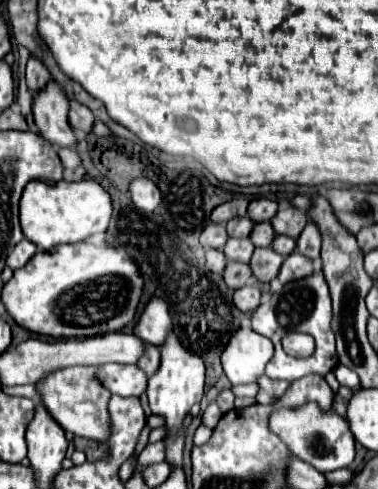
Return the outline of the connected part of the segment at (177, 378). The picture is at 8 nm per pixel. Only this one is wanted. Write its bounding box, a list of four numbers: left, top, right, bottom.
[149,331,205,437]

